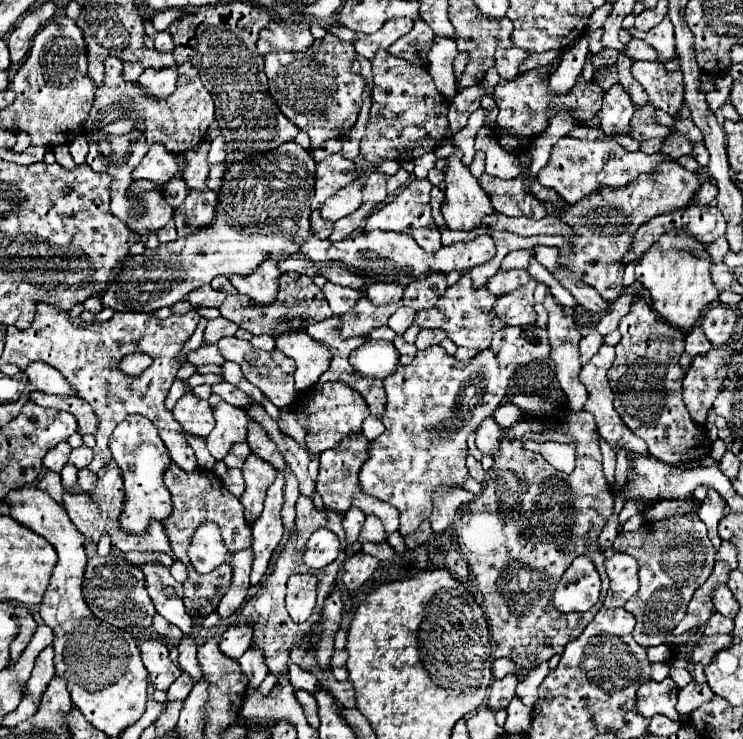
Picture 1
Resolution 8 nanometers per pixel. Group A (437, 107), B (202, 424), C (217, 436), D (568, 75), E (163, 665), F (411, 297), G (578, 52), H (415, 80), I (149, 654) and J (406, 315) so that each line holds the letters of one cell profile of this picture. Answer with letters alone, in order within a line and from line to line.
A H
B
C
D G
E I
F
J

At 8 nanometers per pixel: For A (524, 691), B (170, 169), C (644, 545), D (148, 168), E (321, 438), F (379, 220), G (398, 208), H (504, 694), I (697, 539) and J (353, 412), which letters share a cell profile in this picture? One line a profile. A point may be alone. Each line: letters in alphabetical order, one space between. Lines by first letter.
A
B D
C I
E J
F G
H

